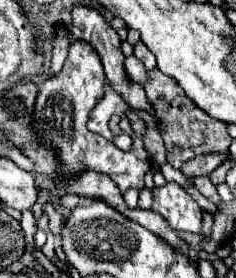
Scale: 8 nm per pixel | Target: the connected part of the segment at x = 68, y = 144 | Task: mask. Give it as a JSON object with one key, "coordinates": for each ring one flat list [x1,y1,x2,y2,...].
{"coordinates":[[72,41,70,53,66,57,66,63,62,71,56,77,50,77,48,81,42,83,38,99,36,99,36,131,40,137,48,139,52,145,56,145,58,161,62,163,62,171,66,175,76,175,82,169,92,169,92,171,102,171,110,175,120,191,124,193,128,187,142,189,144,187,144,175,150,171,150,159,148,153,142,147,142,131,144,123,138,116,128,111,126,116,130,125,136,133,133,136,133,145,130,151,120,151,112,141,88,131,88,115,94,109,94,105,102,99,104,95,104,69,100,67,100,57,88,43,76,43]]}

